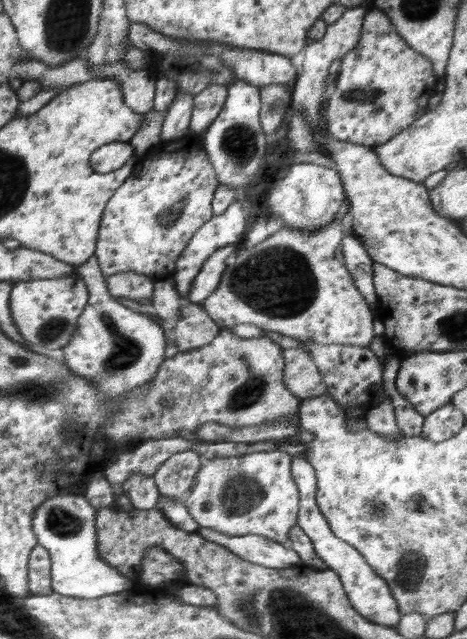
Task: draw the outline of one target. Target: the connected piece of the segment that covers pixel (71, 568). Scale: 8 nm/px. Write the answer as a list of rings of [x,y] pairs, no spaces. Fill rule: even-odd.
[[[61,494],[49,498],[33,515],[33,527],[38,545],[47,548],[53,561],[53,591],[59,595],[95,599],[103,595],[130,590],[138,581],[122,574],[114,564],[107,562],[99,548],[97,530],[98,509],[89,504],[82,494]]]

